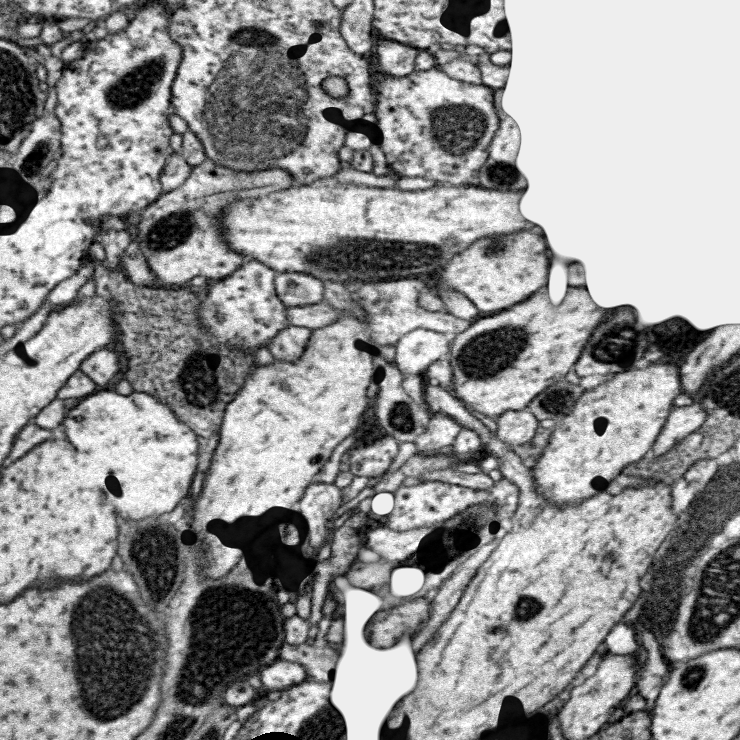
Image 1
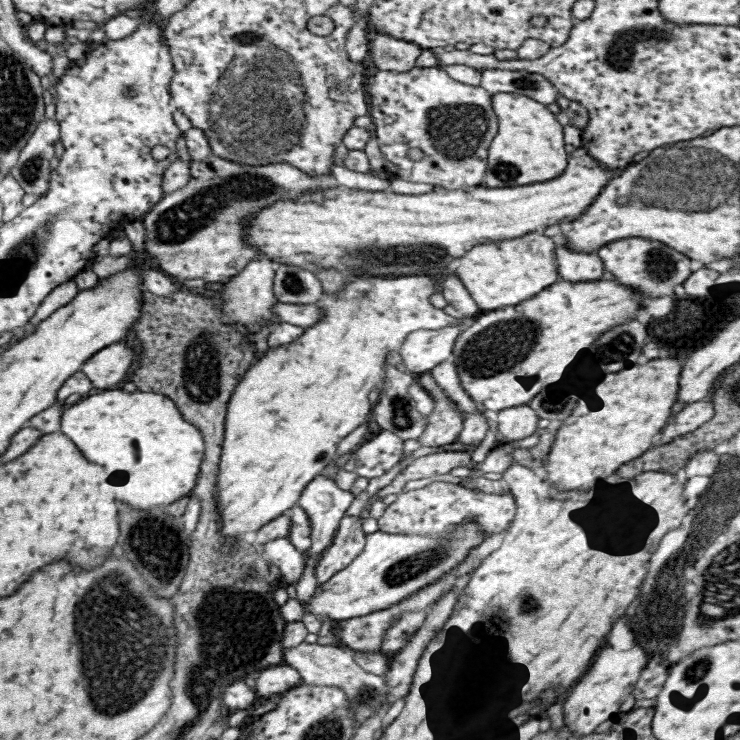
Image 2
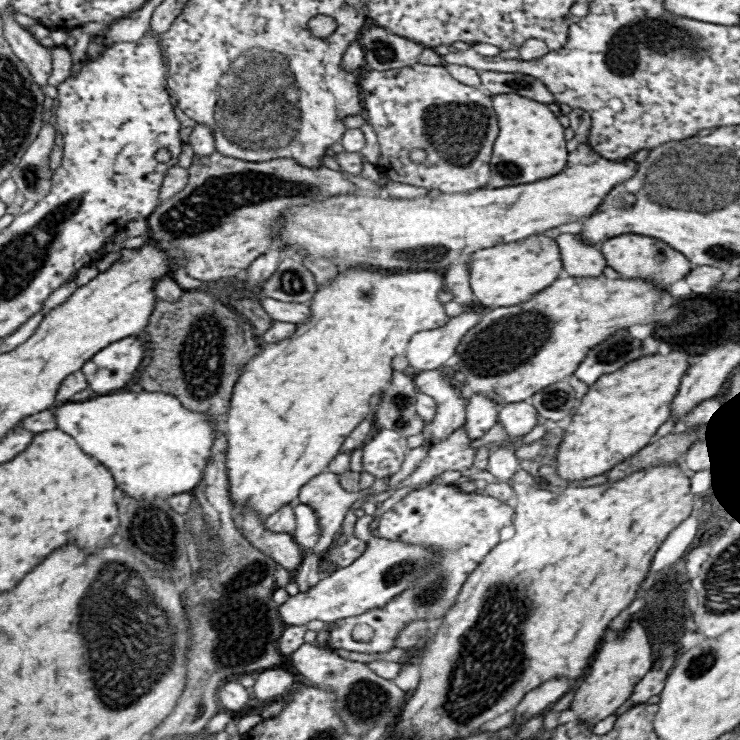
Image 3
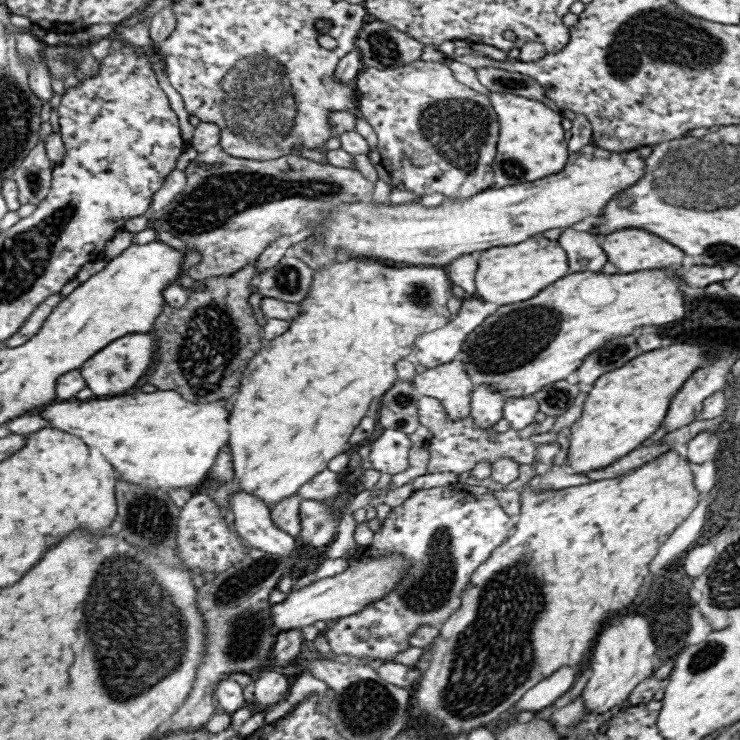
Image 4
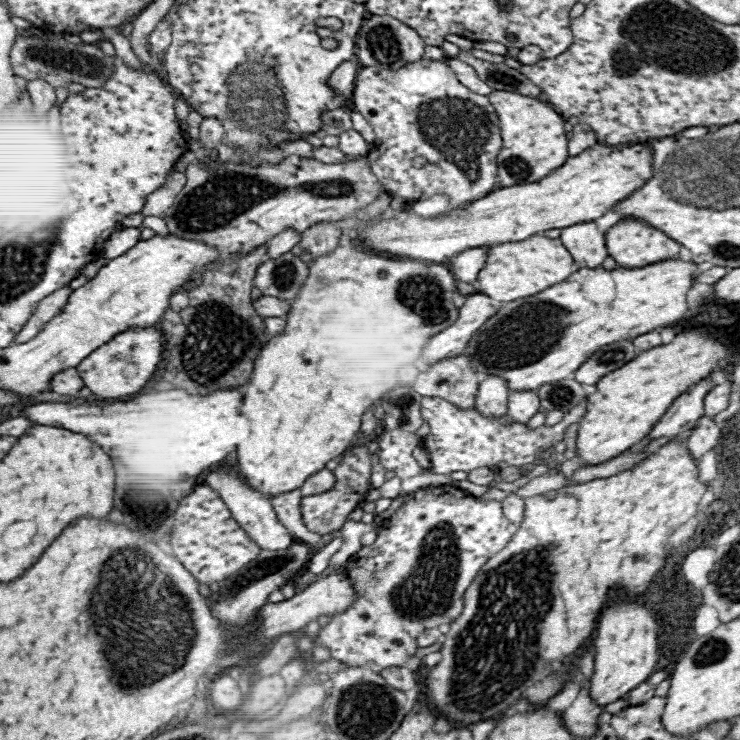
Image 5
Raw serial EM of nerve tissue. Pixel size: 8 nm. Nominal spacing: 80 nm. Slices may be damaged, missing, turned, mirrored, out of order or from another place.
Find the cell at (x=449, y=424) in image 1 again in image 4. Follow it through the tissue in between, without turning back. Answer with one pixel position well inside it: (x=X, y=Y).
(x=449, y=383)

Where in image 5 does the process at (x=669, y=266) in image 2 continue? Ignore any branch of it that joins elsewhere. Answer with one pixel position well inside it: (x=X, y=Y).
(x=630, y=244)

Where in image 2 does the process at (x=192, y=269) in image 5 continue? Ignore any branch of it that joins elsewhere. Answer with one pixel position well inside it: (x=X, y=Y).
(x=20, y=382)

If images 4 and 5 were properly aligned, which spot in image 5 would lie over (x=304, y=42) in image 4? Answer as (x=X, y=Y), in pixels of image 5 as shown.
(x=304, y=42)

